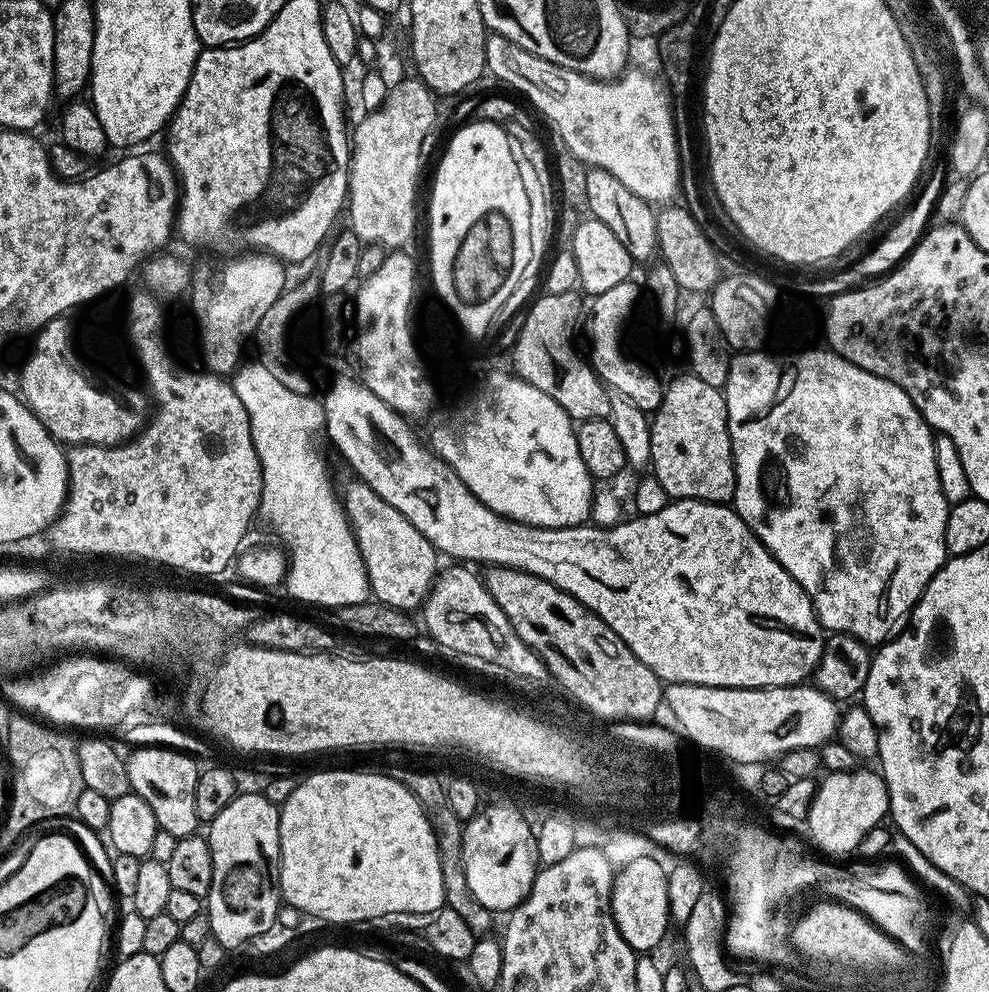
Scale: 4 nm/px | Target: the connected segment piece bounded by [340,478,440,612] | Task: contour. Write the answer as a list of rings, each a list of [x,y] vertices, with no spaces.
[[[359,478],[351,479],[344,486],[341,485],[340,497],[366,566],[371,595],[394,609],[417,611],[439,573],[440,554],[426,536],[390,502],[379,498]]]

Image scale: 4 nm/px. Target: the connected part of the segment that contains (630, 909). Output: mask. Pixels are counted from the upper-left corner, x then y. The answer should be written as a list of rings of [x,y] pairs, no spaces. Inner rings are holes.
[[[637,858],[624,869],[615,873],[612,881],[612,917],[626,942],[637,954],[655,953],[655,948],[664,940],[670,929],[668,914],[668,874],[665,865],[654,862],[652,858]]]

